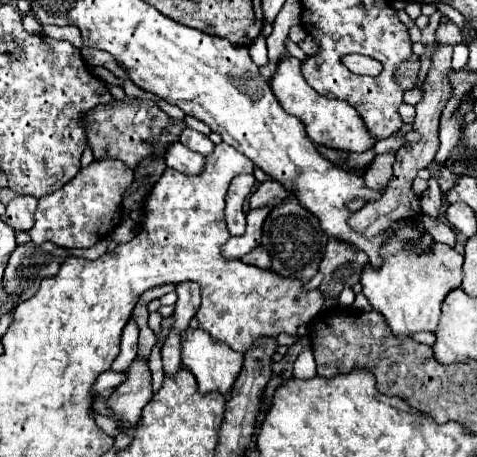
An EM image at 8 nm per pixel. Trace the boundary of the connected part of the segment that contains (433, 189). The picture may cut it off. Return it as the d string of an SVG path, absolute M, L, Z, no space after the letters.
M429 177L429 189L421 197L421 211L423 215L429 215L431 219L439 217L439 207L441 207L443 193L437 185L437 177Z

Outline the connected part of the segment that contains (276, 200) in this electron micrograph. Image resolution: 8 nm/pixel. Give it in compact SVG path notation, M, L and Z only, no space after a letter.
M269 179L269 181L265 181L265 183L251 195L249 207L251 207L251 209L265 207L265 205L275 207L275 205L279 205L287 195L289 195L289 189L287 189L287 187L283 187L283 185L281 185L279 181L275 181L275 179Z

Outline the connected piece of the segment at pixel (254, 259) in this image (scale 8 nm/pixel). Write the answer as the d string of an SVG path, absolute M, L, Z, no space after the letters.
M255 247L251 253L243 255L241 261L249 263L249 265L257 265L261 269L269 269L271 267L271 255L263 247Z

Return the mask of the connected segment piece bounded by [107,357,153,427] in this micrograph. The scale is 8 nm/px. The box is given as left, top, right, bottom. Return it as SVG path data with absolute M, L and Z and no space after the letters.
M137 357L135 363L131 363L131 367L127 371L127 381L111 393L107 403L117 413L117 417L119 417L117 425L121 427L123 421L131 421L131 425L135 425L141 417L143 407L151 399L153 399L151 369L145 359Z

